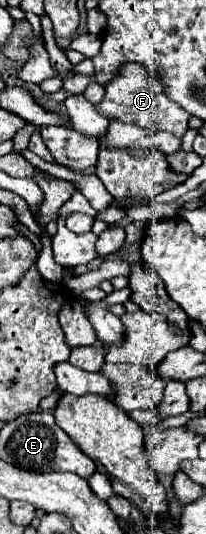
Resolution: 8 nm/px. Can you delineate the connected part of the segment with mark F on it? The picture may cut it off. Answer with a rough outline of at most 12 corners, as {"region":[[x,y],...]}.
{"region":[[127,64],[95,108],[105,118],[187,132],[189,114],[145,66]]}

